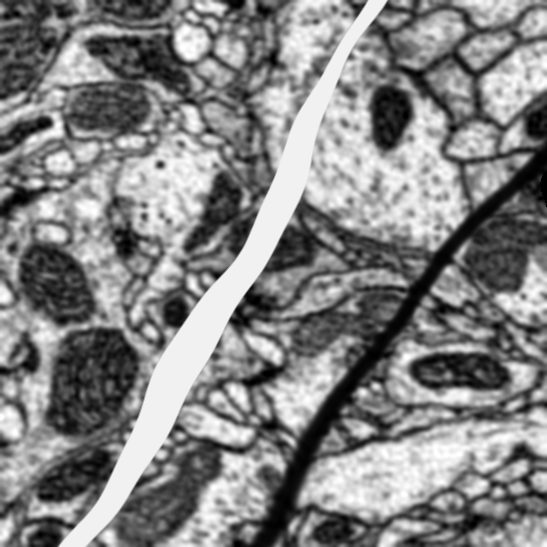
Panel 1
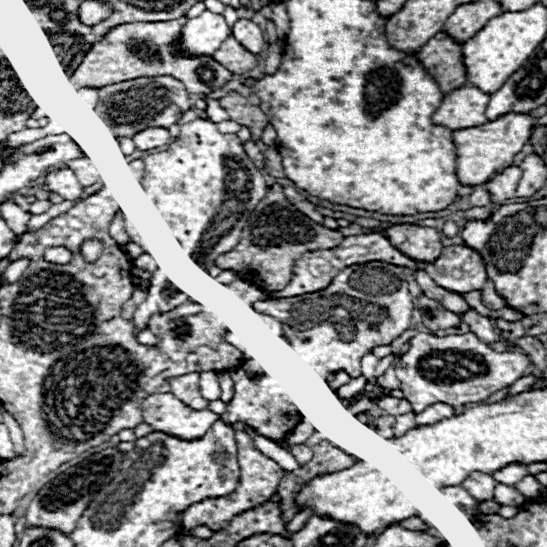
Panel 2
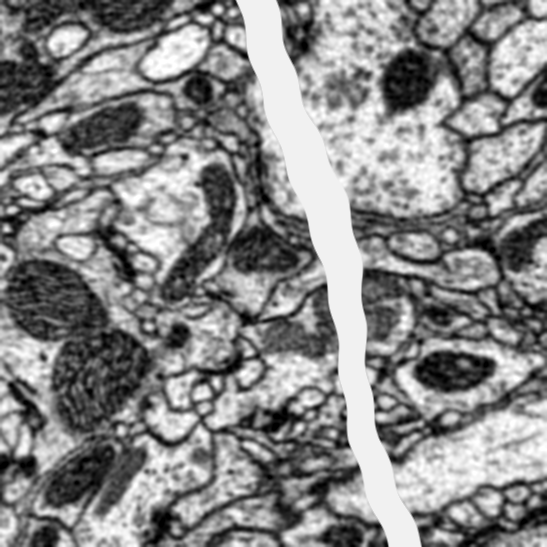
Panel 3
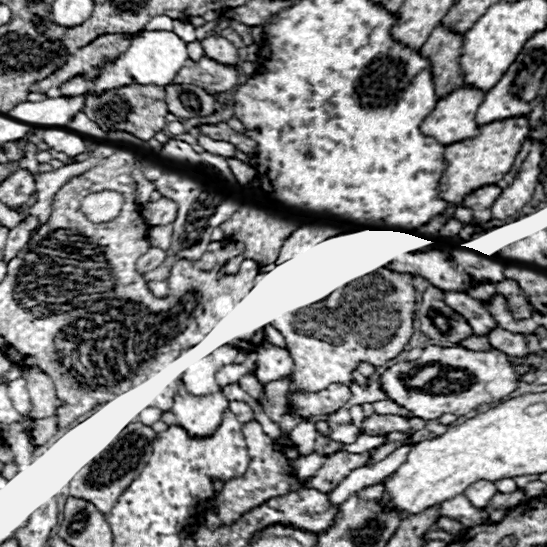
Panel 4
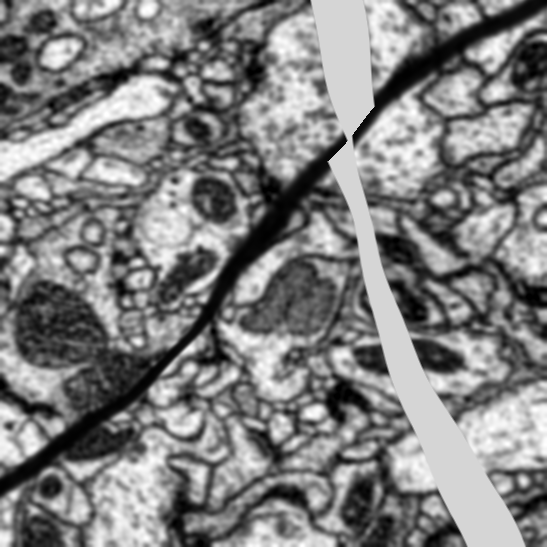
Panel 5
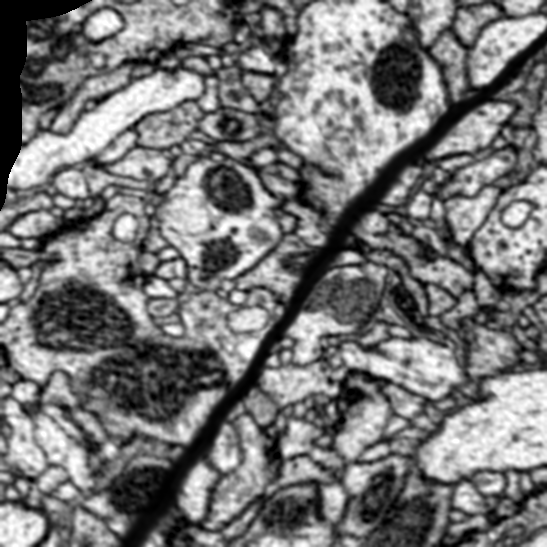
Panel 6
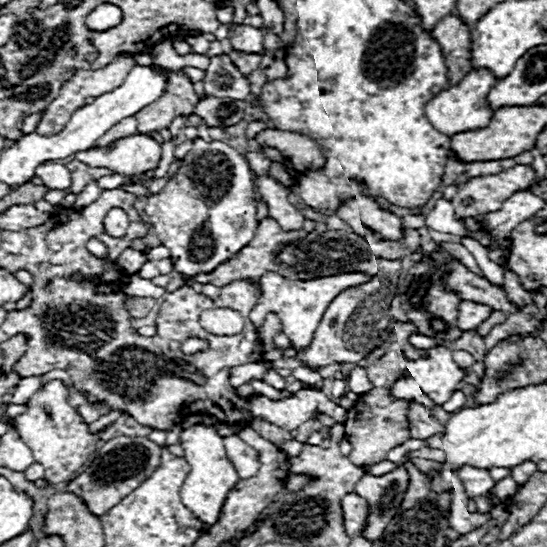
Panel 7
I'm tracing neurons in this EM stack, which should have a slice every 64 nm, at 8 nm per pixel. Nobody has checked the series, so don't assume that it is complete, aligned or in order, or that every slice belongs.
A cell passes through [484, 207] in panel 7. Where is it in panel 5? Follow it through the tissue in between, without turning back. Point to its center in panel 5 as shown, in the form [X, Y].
[532, 162]

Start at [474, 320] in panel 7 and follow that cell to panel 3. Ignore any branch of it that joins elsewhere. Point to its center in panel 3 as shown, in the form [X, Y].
[467, 302]

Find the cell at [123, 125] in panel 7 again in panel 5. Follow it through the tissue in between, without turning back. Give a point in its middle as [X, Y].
[73, 162]

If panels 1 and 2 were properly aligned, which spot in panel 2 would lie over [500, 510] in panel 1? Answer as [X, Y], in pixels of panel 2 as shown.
[503, 508]

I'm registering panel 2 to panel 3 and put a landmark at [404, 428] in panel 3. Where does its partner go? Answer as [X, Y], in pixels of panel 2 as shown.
[397, 418]

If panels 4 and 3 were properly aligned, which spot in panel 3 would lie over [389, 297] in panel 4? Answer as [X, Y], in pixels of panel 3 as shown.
[387, 297]

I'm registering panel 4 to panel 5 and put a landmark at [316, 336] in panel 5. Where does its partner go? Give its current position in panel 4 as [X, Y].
[385, 352]

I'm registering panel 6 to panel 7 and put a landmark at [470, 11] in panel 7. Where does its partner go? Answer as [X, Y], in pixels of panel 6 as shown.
[468, 26]

